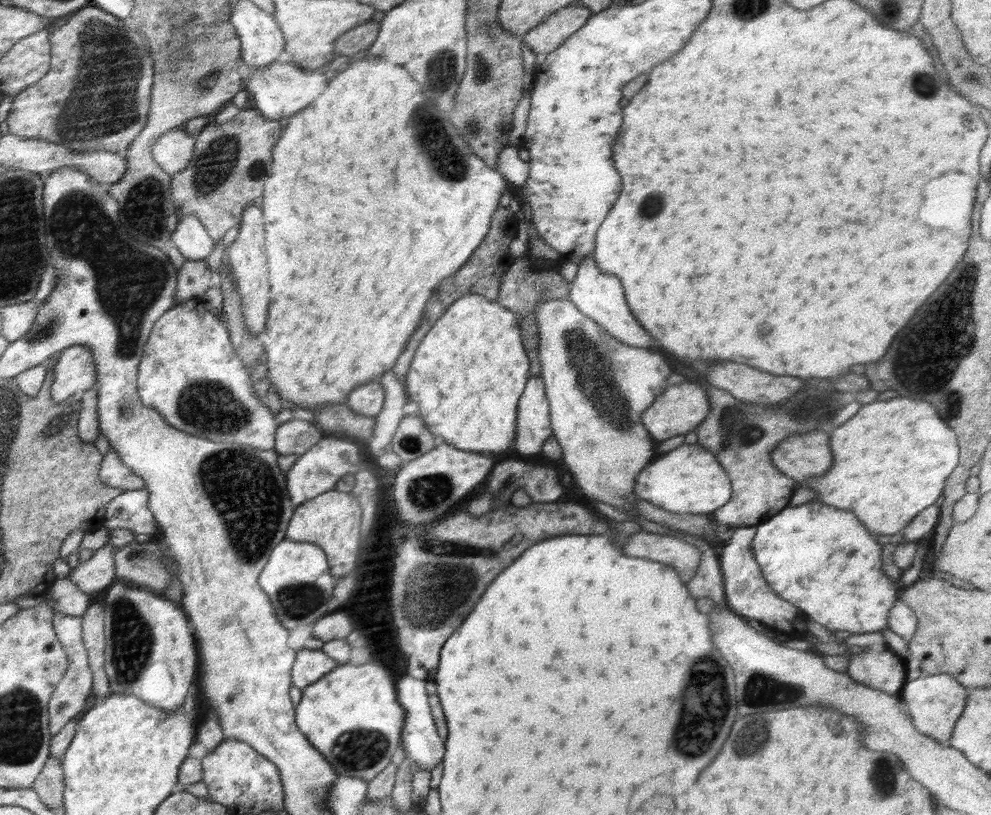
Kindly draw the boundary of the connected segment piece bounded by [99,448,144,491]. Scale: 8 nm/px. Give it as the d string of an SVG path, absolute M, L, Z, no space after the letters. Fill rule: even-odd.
M112 448L104 454L99 475L104 484L121 488L123 491L144 488L144 479L136 476L129 466L122 463L118 453Z

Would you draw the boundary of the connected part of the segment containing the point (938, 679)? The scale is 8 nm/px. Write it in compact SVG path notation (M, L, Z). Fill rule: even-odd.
M936 673L906 681L899 694L908 706L906 713L909 714L916 730L945 744L952 736L956 721L963 713L969 689L952 678L951 674Z

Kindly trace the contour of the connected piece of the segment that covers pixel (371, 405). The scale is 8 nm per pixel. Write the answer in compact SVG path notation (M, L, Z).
M372 380L352 389L344 403L356 414L375 417L382 410L384 397L379 381Z

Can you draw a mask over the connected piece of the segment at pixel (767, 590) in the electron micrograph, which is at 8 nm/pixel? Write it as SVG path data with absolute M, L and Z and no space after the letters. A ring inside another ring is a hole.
M755 526L737 527L724 545L719 559L723 574L723 589L727 606L742 618L754 619L772 630L789 635L792 639L802 639L808 634L806 616L797 606L780 598L769 586L762 574L760 565L754 560L751 549L752 539L756 534Z

